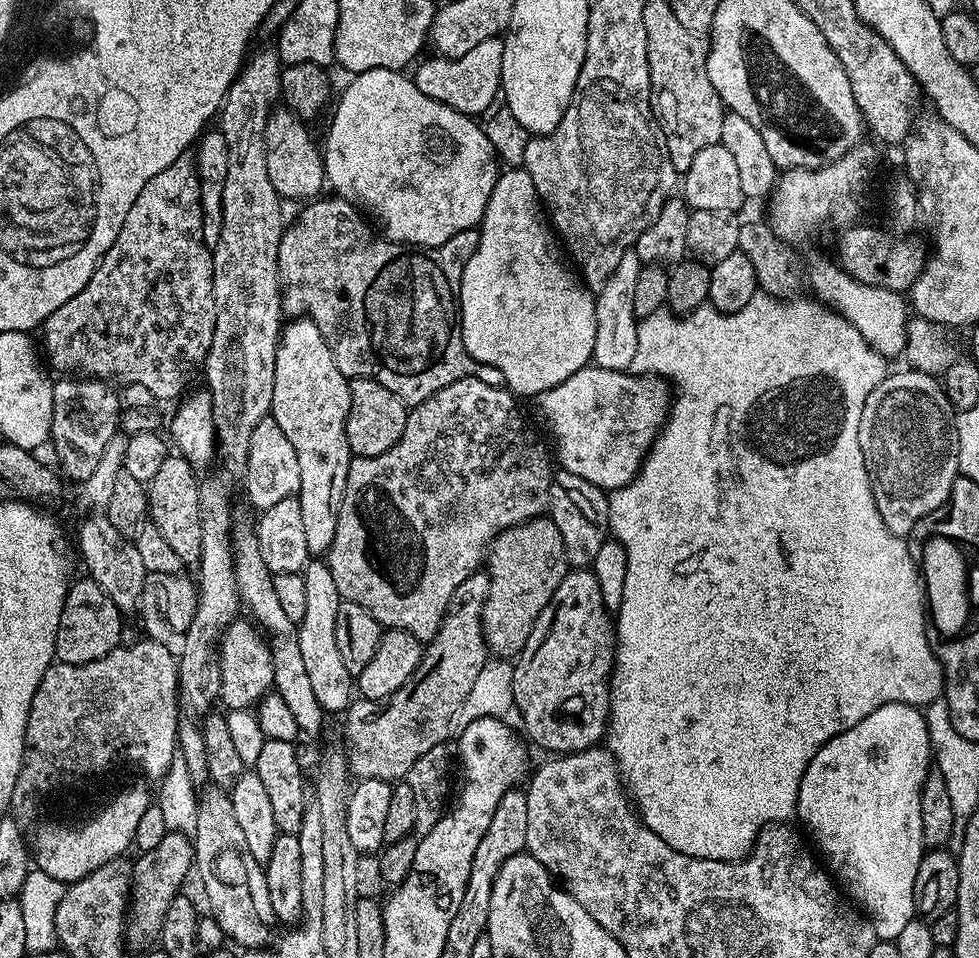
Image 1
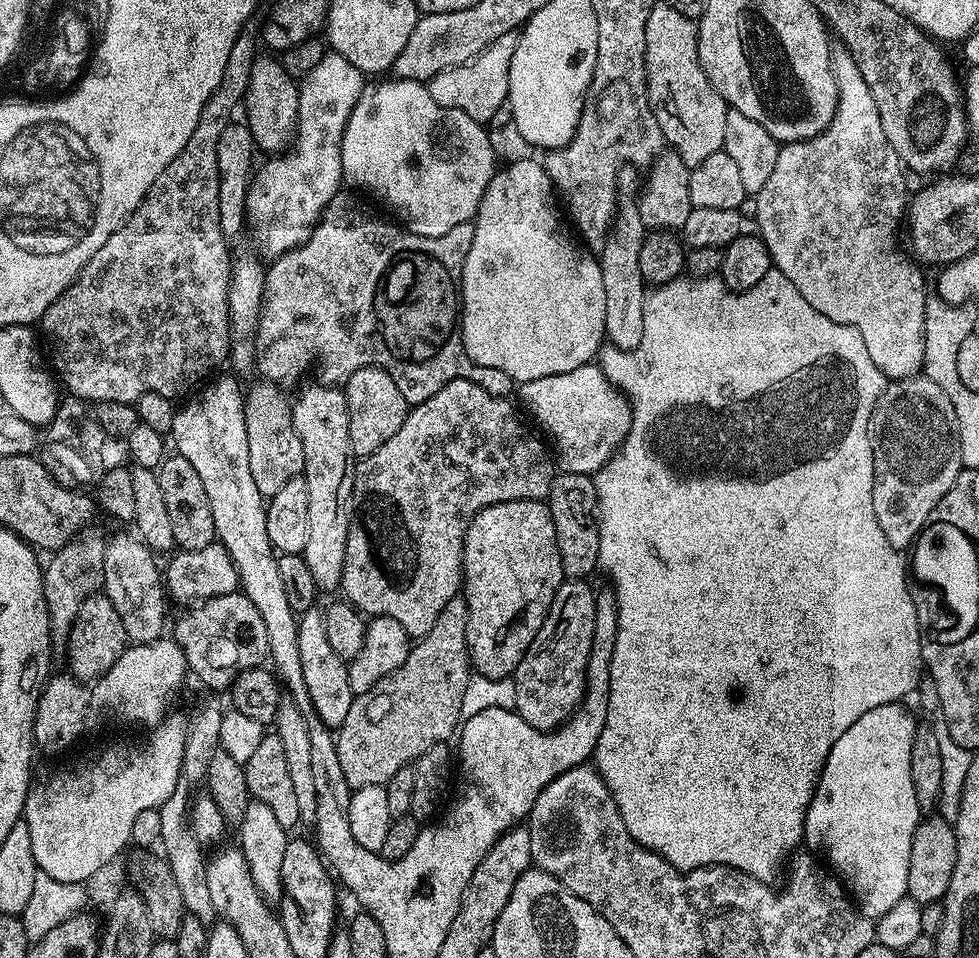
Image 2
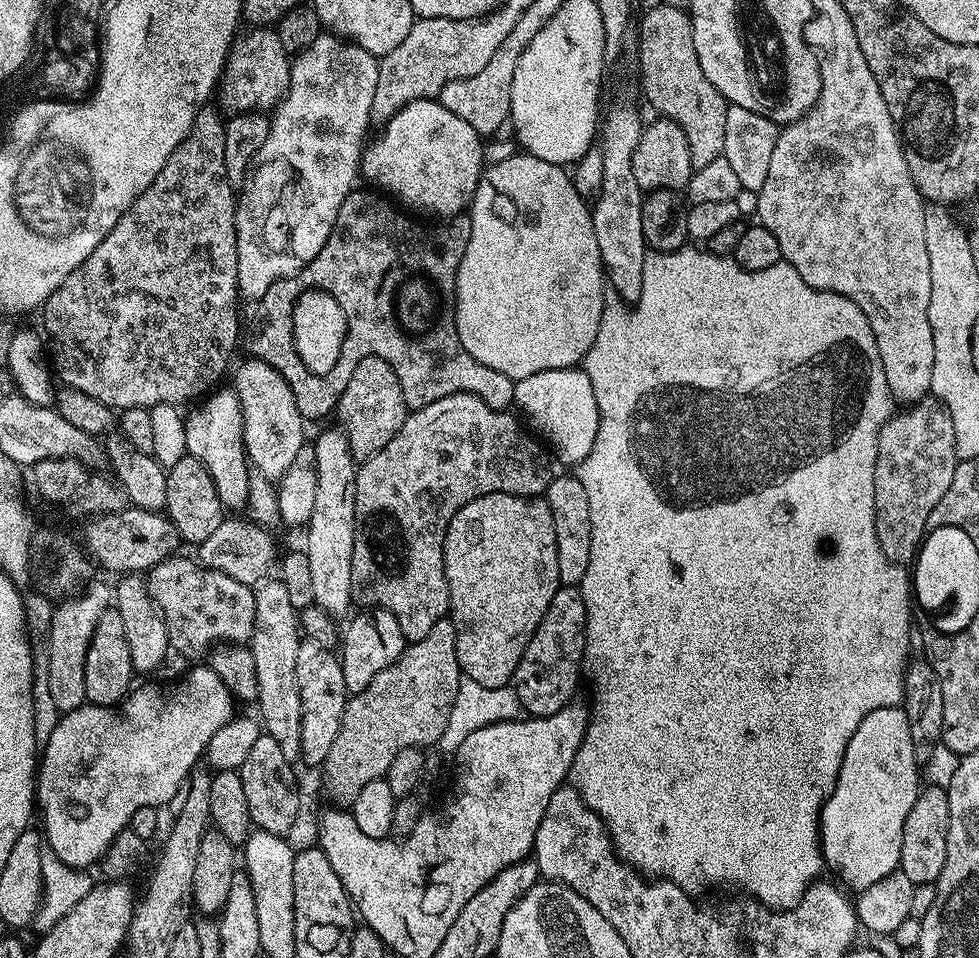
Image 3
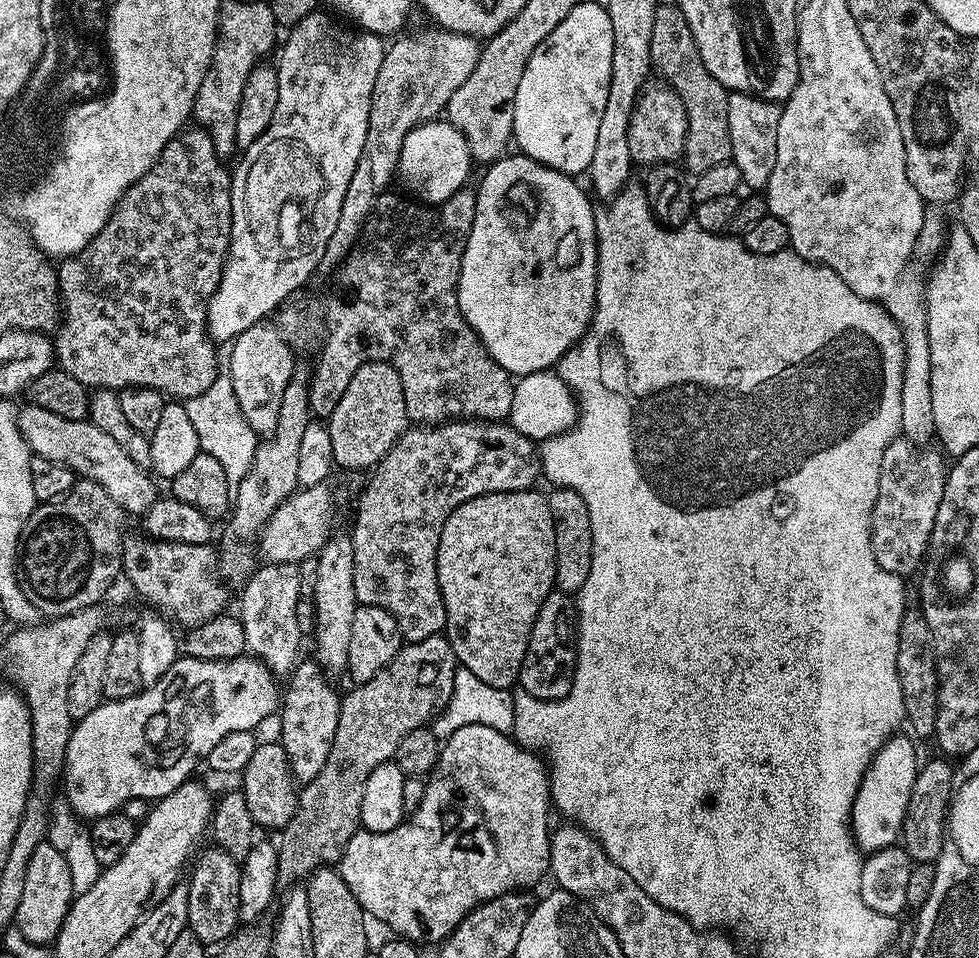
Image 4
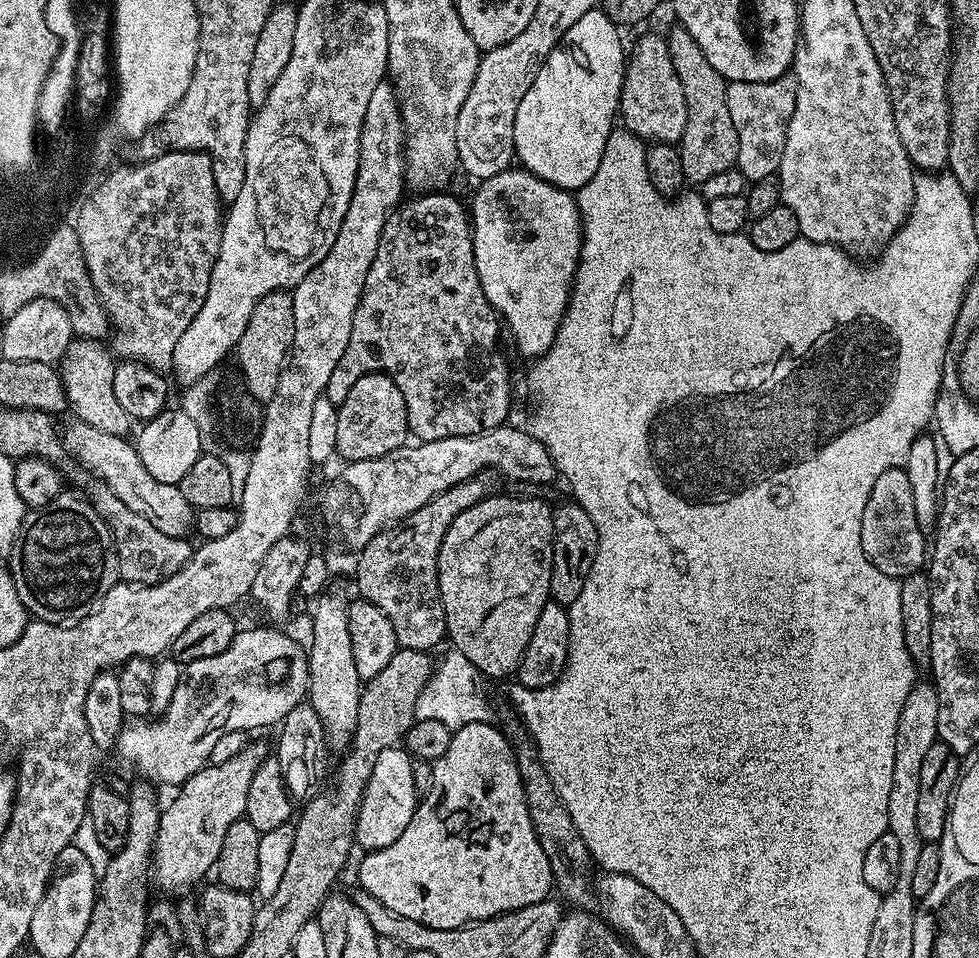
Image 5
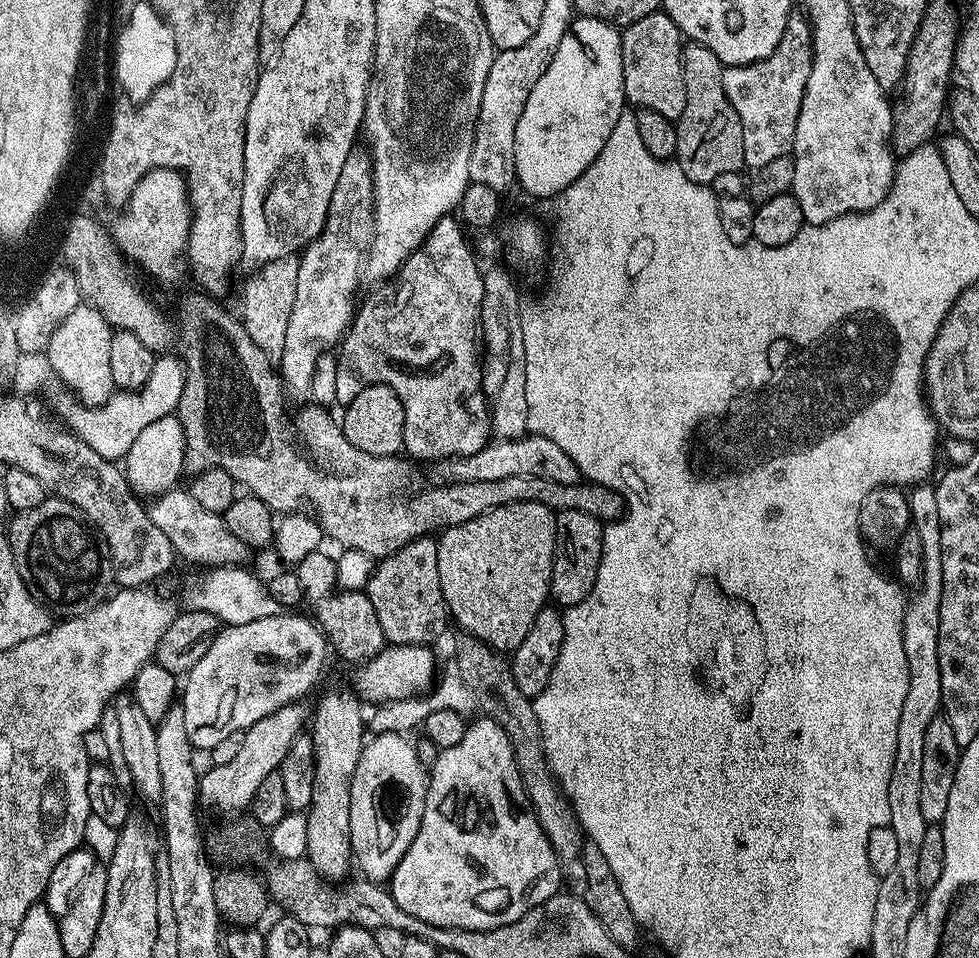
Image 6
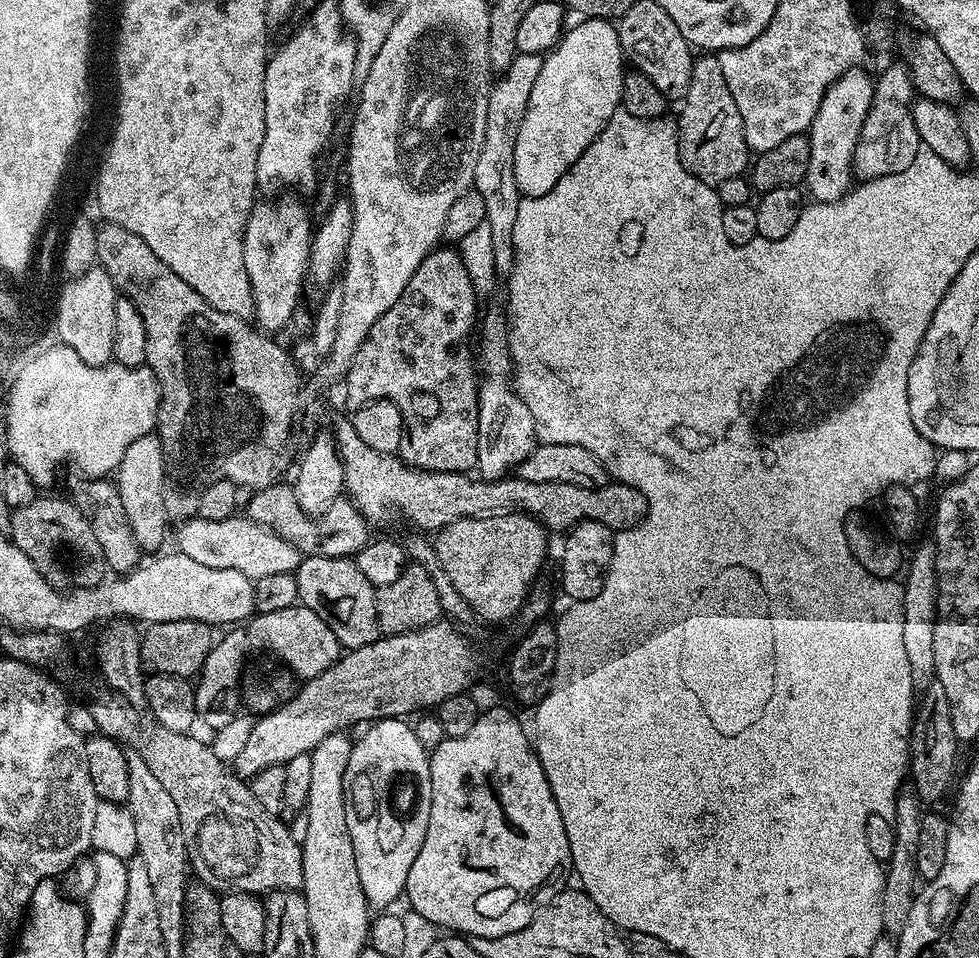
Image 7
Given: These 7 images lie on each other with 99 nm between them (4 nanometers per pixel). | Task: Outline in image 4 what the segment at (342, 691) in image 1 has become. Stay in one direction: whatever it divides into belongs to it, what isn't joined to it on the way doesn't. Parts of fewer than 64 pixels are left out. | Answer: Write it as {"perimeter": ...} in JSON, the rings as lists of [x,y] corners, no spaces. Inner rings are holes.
{"perimeter":[[[301,659],[287,677],[288,692],[283,693],[282,707],[279,709],[280,736],[288,750],[292,765],[292,775],[297,781],[313,780],[322,770],[328,757],[328,745],[334,742],[334,730],[338,730],[341,693],[332,689],[328,681],[329,673],[315,659]]]}

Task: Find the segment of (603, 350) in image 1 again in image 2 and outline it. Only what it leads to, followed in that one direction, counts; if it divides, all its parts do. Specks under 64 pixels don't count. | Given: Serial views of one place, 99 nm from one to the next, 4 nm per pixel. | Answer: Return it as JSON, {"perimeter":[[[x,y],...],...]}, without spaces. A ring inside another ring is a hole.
{"perimeter":[[[635,199],[619,201],[616,210],[616,219],[604,242],[604,247],[599,249],[598,259],[602,270],[602,287],[606,289],[606,330],[604,335],[607,343],[614,348],[638,348],[642,342],[642,330],[644,329],[644,302],[646,299],[646,283],[643,280],[638,258],[641,257],[642,242],[646,235],[646,229],[640,217],[640,205]]]}

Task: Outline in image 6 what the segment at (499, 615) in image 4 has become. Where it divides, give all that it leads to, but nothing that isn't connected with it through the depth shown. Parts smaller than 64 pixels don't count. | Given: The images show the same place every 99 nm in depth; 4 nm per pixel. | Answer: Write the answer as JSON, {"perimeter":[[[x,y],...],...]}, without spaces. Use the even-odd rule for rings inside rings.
{"perimeter":[[[514,502],[510,506],[502,506],[498,510],[490,510],[478,518],[470,518],[452,528],[445,528],[439,533],[438,543],[438,582],[442,582],[442,598],[448,607],[448,615],[467,635],[478,638],[483,644],[488,644],[495,652],[511,654],[518,646],[522,646],[522,638],[530,634],[530,626],[534,626],[534,618],[550,600],[552,590],[552,563],[556,553],[556,513],[551,508],[542,506],[542,502]]]}

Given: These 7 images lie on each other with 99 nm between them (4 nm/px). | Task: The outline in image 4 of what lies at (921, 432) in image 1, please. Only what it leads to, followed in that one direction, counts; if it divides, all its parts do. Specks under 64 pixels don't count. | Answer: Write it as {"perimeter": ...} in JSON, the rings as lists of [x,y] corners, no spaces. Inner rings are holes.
{"perimeter":[[[897,438],[885,447],[885,453],[882,454],[878,474],[878,498],[872,507],[872,549],[874,558],[878,558],[878,566],[901,578],[908,578],[915,568],[917,571],[928,554],[928,541],[932,539],[934,522],[938,518],[938,502],[942,502],[946,475],[945,457],[937,452],[932,446],[919,448],[907,439]]]}

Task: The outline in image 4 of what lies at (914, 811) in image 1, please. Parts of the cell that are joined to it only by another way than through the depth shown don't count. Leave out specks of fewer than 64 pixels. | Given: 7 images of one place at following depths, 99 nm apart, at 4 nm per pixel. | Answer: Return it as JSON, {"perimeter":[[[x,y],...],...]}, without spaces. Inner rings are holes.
{"perimeter":[[[911,735],[891,736],[881,748],[876,749],[871,766],[864,771],[860,789],[852,803],[850,832],[856,848],[865,853],[893,847],[901,835],[904,816],[907,814],[907,803],[910,802],[918,769],[916,748],[912,743],[914,740]]]}

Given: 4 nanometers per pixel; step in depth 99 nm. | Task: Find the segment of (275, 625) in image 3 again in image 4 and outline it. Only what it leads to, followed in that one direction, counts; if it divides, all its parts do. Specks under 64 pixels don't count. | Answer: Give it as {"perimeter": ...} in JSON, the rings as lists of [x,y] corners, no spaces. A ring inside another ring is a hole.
{"perimeter":[[[265,563],[263,567],[257,567],[243,581],[244,593],[240,596],[238,615],[246,630],[247,651],[263,662],[273,676],[284,678],[296,667],[301,655],[302,633],[298,626],[298,602],[302,598],[300,569],[295,564]]]}

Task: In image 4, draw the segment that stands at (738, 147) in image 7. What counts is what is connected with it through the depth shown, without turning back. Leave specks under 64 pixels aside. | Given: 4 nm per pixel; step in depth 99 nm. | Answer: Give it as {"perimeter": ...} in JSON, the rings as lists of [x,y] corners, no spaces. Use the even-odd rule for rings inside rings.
{"perimeter":[[[661,3],[656,9],[654,31],[650,33],[650,54],[653,69],[661,72],[668,87],[676,91],[678,98],[682,98],[682,106],[688,115],[683,167],[689,173],[699,174],[713,166],[729,163],[732,154],[728,121],[729,89],[724,88],[722,82],[710,74],[710,70],[706,70],[706,62],[702,62],[702,54],[698,54],[694,34],[690,34],[690,22],[686,22],[686,14],[682,14],[675,3]]]}

